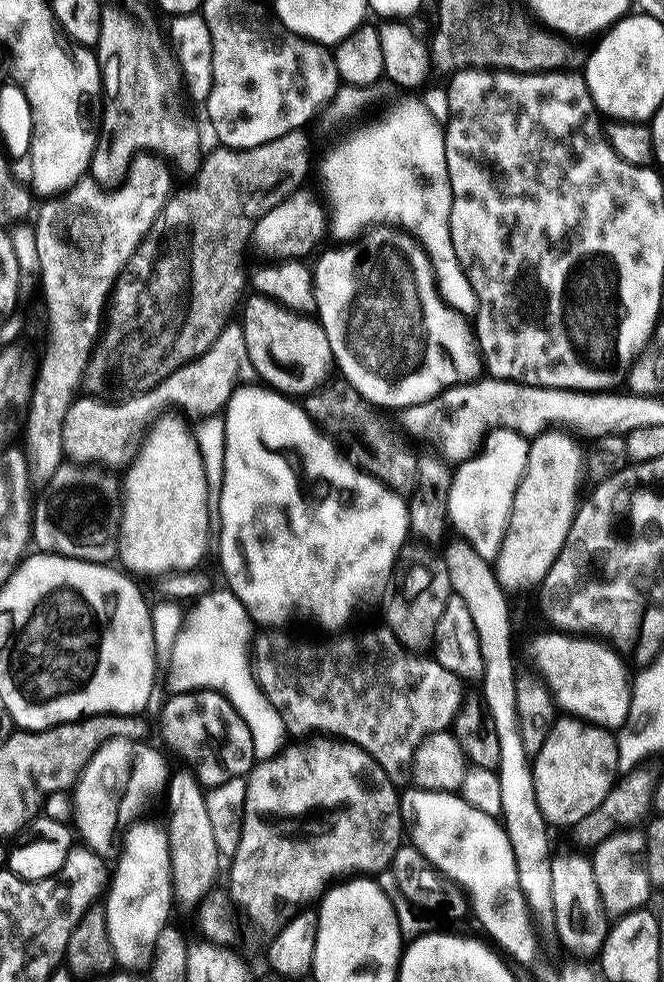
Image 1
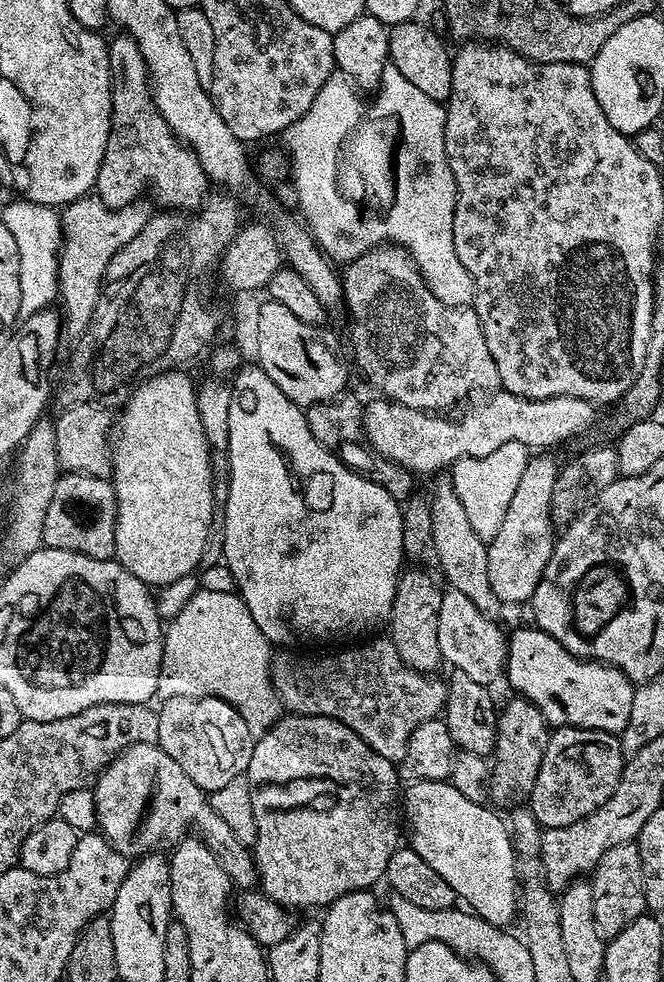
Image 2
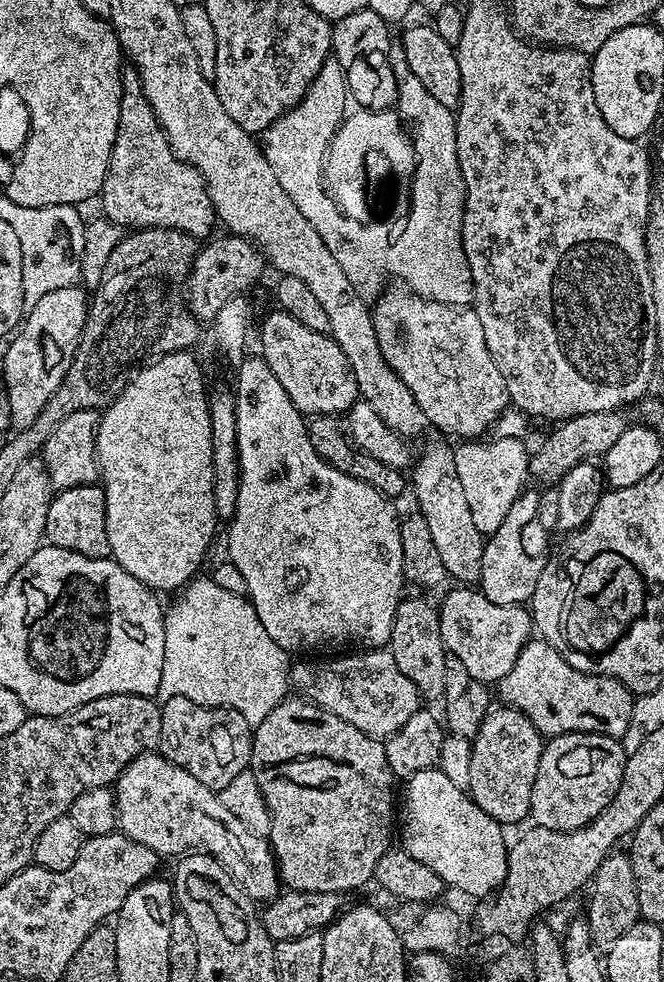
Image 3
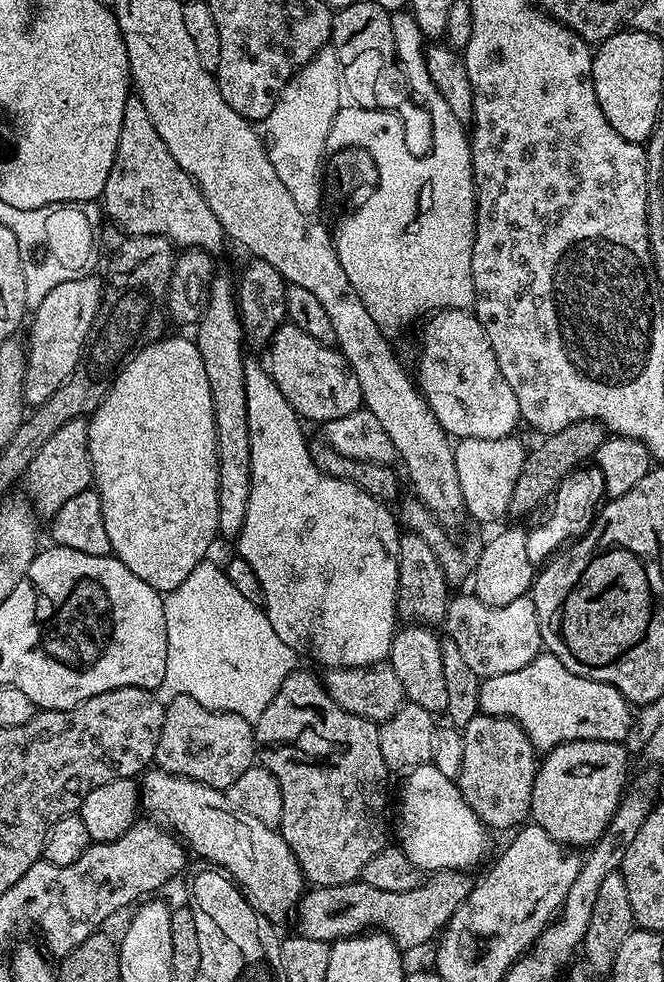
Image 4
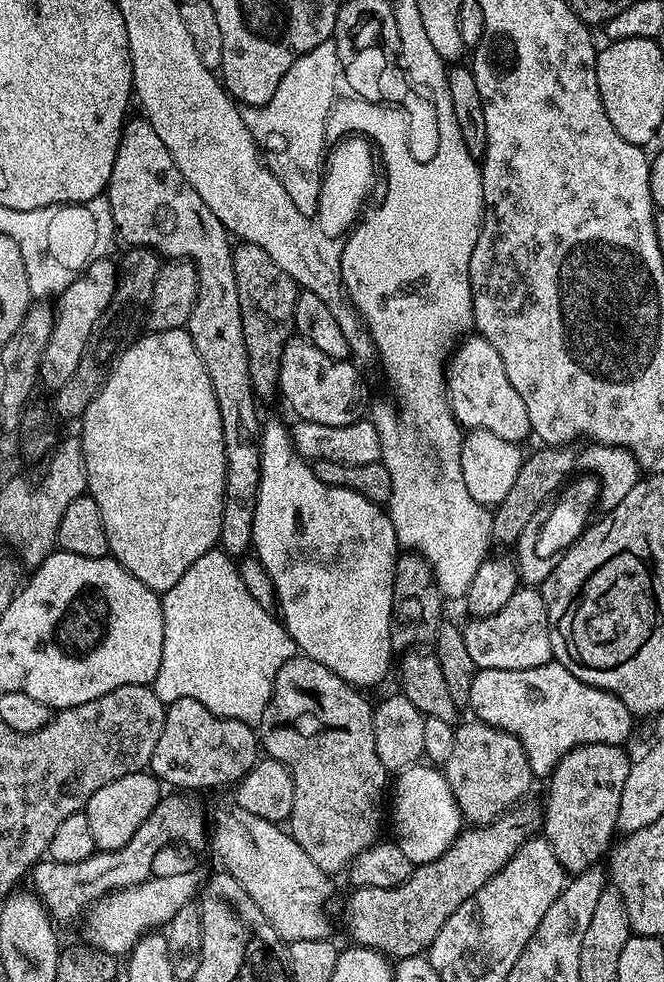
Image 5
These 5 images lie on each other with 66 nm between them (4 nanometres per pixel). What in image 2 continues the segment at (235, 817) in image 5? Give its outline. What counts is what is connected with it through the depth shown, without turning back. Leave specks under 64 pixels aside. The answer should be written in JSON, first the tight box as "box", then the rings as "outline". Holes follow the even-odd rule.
{"box":[94,744,258,890],"outline":[[[135,744],[125,752],[118,753],[108,763],[108,767],[95,777],[94,793],[98,831],[114,846],[114,850],[118,850],[124,856],[139,858],[145,854],[167,853],[189,835],[188,824],[197,824],[201,832],[199,835],[220,859],[222,870],[226,870],[237,889],[248,890],[257,883],[258,873],[253,853],[230,835],[218,814],[214,814],[211,799],[197,784],[190,782],[190,778],[186,778],[182,766],[178,766],[178,762],[174,762],[174,758],[167,756],[156,744]]]}

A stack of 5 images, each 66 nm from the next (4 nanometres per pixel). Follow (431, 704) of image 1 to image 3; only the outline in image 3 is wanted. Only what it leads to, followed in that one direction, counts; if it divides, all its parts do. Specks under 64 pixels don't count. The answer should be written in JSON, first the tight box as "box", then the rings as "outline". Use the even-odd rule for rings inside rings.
{"box":[290,647,421,738],"outline":[[[387,647],[352,650],[331,658],[316,658],[313,664],[293,663],[290,668],[290,684],[301,697],[325,708],[330,714],[338,714],[350,726],[373,738],[393,736],[410,718],[421,711],[420,691],[398,670],[391,651]]]}

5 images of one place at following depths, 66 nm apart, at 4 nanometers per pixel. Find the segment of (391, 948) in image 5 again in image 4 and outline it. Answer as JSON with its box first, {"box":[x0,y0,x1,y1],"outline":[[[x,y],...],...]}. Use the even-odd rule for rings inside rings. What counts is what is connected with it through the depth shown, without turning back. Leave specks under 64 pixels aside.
{"box":[294,870,473,952],"outline":[[[449,870],[429,875],[421,879],[414,890],[391,892],[378,890],[365,884],[363,879],[351,880],[349,884],[338,886],[316,886],[300,897],[294,914],[298,920],[297,933],[315,941],[340,940],[358,936],[367,930],[387,933],[402,952],[412,950],[433,940],[448,924],[448,919],[458,910],[458,906],[470,894],[473,881],[464,870]]]}

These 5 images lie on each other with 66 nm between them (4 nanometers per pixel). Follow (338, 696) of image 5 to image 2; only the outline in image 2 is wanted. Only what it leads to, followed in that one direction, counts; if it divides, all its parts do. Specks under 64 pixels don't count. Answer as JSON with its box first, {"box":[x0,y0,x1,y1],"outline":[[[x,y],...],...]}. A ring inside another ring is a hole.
{"box":[246,714,398,910],"outline":[[[284,714],[263,733],[260,741],[251,745],[246,757],[246,779],[251,785],[252,822],[256,826],[254,863],[258,873],[258,884],[268,899],[287,910],[294,908],[316,908],[333,904],[338,897],[347,892],[371,889],[376,879],[387,871],[390,858],[396,853],[396,820],[398,824],[398,772],[393,761],[379,756],[361,736],[354,734],[342,722],[331,720],[328,716],[298,716]]]}

